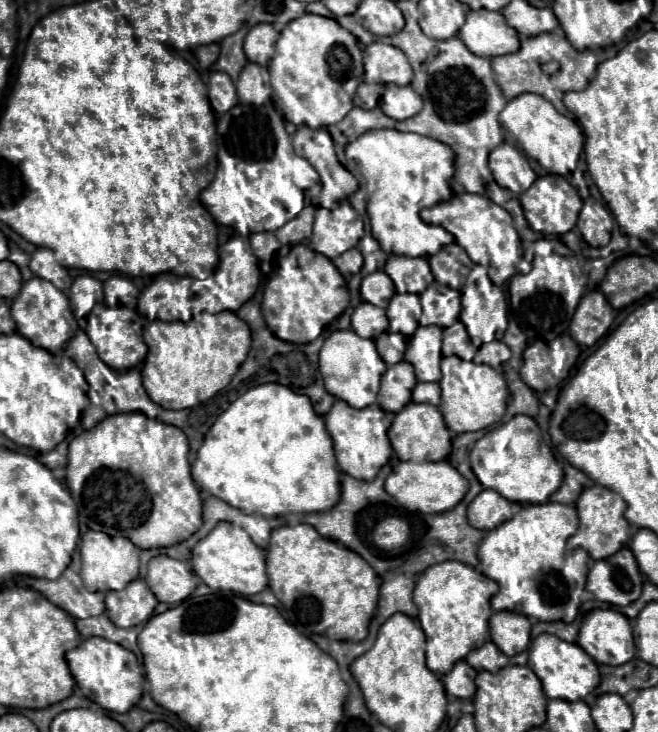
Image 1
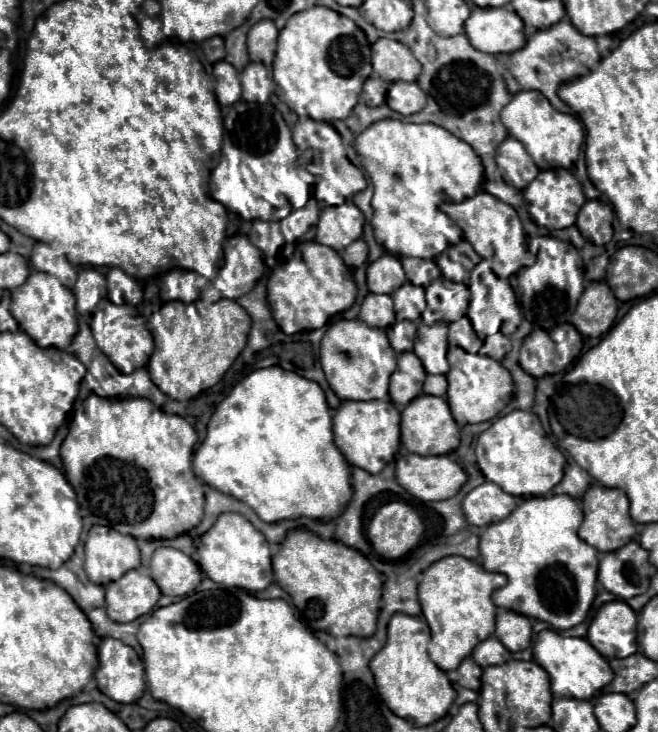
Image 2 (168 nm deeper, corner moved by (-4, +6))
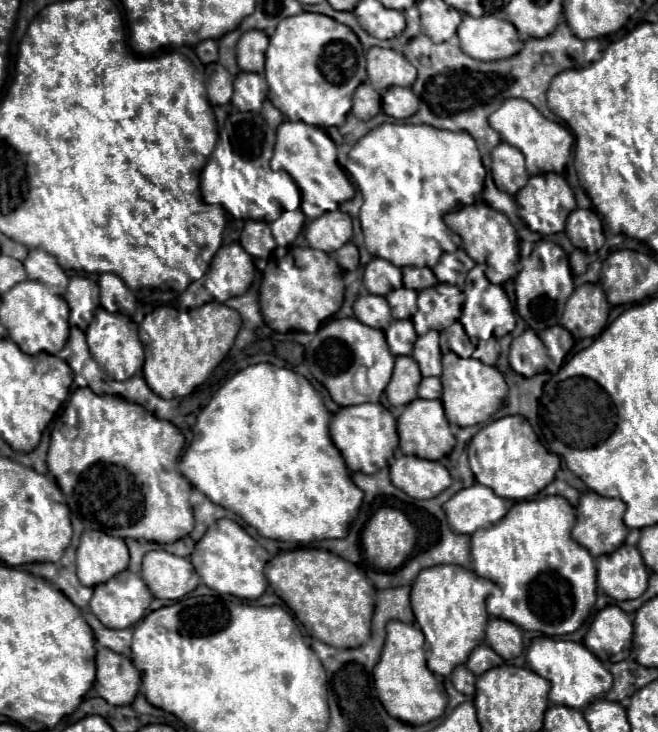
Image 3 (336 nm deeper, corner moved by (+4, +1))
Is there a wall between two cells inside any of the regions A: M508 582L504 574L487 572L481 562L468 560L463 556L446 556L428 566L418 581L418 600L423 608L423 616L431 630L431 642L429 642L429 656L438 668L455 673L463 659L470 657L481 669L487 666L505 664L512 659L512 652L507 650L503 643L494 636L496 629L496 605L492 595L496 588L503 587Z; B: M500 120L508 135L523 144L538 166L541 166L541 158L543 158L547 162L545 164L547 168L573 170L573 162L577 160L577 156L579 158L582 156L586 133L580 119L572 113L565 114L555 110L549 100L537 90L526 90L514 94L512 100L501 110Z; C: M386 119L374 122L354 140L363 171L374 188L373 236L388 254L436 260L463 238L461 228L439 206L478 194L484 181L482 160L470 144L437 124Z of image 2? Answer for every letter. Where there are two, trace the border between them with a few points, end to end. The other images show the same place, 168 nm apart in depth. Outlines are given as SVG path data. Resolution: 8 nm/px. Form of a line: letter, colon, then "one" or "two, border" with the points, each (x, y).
A: two, border (493, 635), (491, 634), (480, 641), (473, 648), (470, 656)
B: one
C: one

